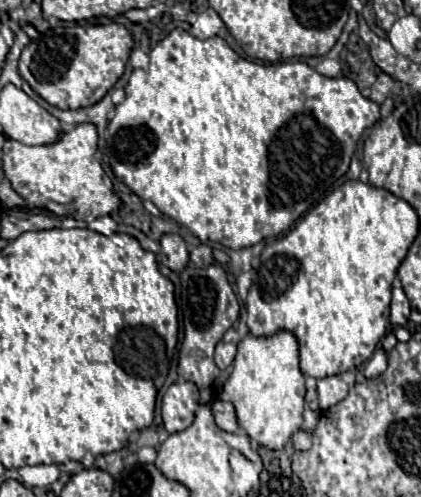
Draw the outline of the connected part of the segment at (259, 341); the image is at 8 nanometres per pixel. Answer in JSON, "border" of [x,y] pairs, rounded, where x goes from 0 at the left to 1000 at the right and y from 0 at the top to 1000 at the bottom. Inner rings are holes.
{"border":[[[663,666],[644,678],[587,674],[563,698],[553,746],[520,803],[553,811],[563,851],[582,863],[591,883],[606,883],[629,903],[672,903],[720,851],[724,759],[710,742],[705,682],[686,666]]]}

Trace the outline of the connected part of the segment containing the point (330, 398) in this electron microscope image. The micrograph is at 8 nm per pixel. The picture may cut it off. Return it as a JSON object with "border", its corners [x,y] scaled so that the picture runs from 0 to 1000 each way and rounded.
{"border":[[[824,751],[815,755],[791,755],[753,767],[753,795],[758,795],[758,819],[762,827],[791,819],[796,811],[815,807],[829,791],[834,767],[824,763]]]}

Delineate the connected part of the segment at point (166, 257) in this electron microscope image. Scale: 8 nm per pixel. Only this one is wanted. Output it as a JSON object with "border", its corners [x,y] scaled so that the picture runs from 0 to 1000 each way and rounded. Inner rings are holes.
{"border":[[[387,473],[382,485],[382,505],[378,505],[378,521],[387,533],[397,533],[406,545],[435,545],[435,537],[449,525],[449,501],[439,493],[439,485],[425,473]]]}

